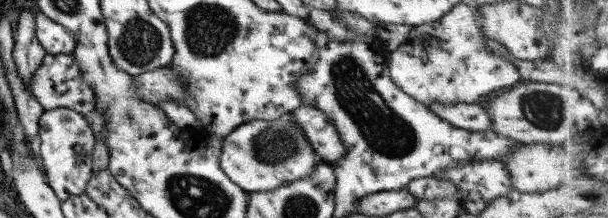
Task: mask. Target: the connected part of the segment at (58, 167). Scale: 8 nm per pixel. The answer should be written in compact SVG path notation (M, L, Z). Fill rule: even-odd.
M59 108L45 110L39 119L38 154L43 161L45 178L64 202L71 196L85 191L87 182L93 173L93 146L96 142L93 130L85 120L84 115L71 109Z

